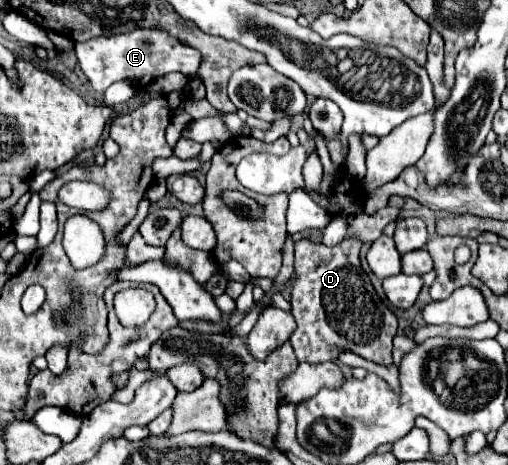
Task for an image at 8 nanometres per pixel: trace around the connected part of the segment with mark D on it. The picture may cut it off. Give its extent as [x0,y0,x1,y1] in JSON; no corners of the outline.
[289,239,399,365]

